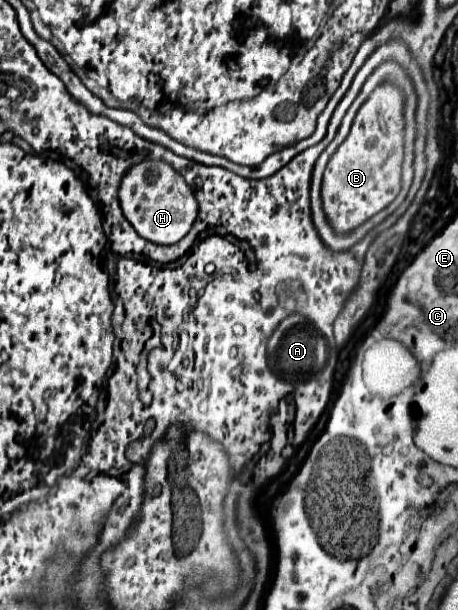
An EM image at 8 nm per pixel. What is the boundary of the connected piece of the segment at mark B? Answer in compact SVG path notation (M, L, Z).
M393 84L379 86L357 112L347 140L327 164L323 176L323 210L331 226L347 232L383 210L401 186L403 162L403 96Z

